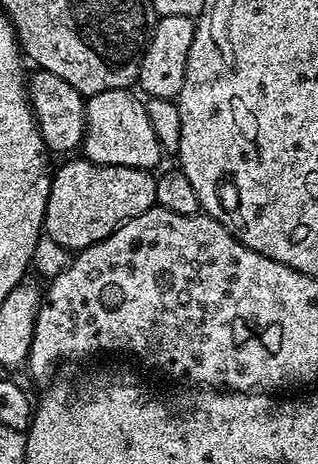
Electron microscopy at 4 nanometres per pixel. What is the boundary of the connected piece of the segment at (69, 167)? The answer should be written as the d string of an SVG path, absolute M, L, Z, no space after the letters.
M72 156L61 162L64 163L55 167L52 176L50 196L46 200L43 233L54 240L54 244L62 244L62 248L70 252L79 252L87 246L106 240L106 236L110 236L122 223L128 222L134 216L142 216L142 212L156 205L156 178L147 170L94 164L83 156Z

